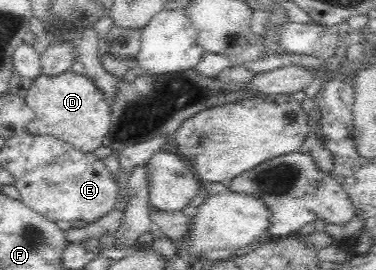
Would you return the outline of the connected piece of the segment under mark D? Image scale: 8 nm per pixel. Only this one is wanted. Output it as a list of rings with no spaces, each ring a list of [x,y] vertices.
[[[64,72],[58,75],[39,75],[24,97],[34,112],[34,119],[27,124],[32,133],[51,134],[72,143],[76,149],[93,153],[103,146],[111,125],[111,106],[107,96],[86,75]]]

